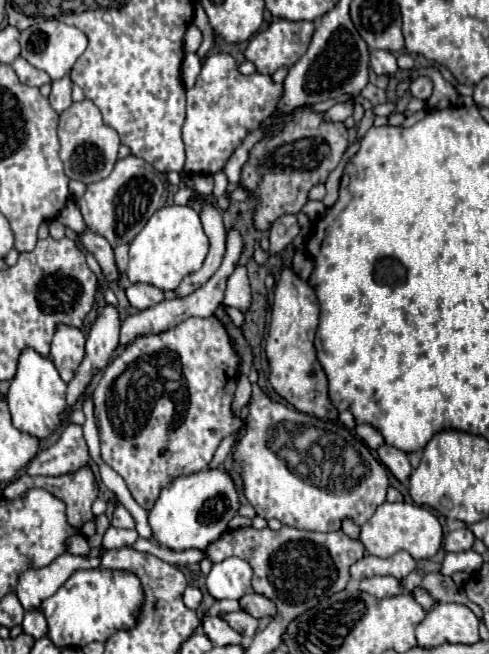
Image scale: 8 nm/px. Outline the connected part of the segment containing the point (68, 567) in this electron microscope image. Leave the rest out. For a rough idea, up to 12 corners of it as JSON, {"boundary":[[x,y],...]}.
{"boundary":[[60,554],[44,568],[18,576],[16,596],[24,610],[38,608],[76,568],[98,558]]}

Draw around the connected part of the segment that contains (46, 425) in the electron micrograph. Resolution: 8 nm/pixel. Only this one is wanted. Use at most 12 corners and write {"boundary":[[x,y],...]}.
{"boundary":[[26,348],[8,388],[12,424],[46,440],[66,412],[50,358]]}

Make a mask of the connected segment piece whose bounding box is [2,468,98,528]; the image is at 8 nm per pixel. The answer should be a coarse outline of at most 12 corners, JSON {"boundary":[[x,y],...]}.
{"boundary":[[90,468],[28,476],[4,488],[6,500],[42,488],[66,504],[72,528],[94,520],[98,486]]}

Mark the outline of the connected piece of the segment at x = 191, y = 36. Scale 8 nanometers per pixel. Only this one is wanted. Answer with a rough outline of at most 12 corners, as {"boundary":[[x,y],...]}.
{"boundary":[[190,24],[184,38],[184,52],[196,52],[202,32]]}

